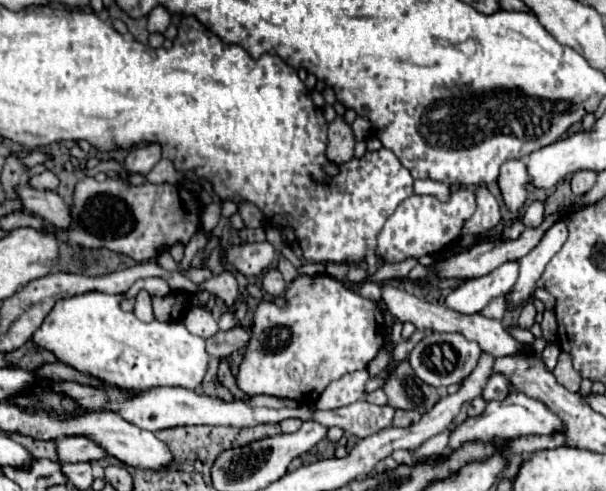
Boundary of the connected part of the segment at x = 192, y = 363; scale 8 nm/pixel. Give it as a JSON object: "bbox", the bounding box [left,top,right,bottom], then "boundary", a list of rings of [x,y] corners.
{"bbox":[32,291,210,391],"boundary":[[[100,291],[60,299],[32,335],[32,341],[52,351],[58,361],[126,391],[148,391],[152,387],[198,389],[210,361],[206,339],[192,335],[180,321],[144,323],[134,313],[120,309],[118,295]]]}

